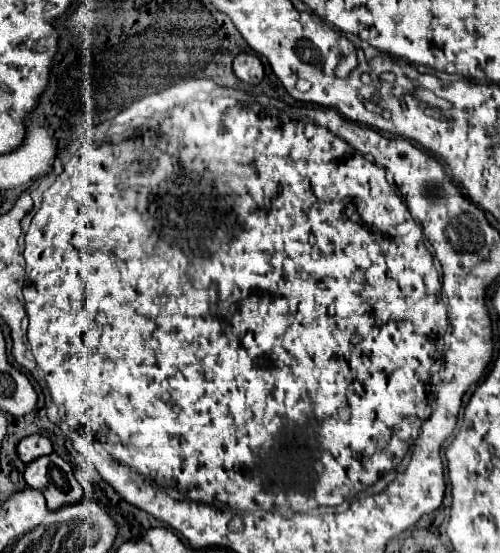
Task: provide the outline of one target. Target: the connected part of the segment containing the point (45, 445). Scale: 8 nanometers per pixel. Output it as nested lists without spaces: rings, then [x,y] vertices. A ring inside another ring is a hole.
[[[29,436],[29,438],[23,438],[17,446],[17,454],[19,458],[29,464],[41,456],[47,456],[49,452],[53,452],[53,444],[49,442],[49,438],[45,436]]]

